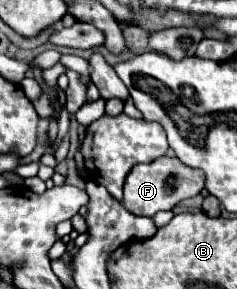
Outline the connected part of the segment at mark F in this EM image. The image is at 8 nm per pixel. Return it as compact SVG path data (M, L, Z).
M160 157L158 161L136 165L130 171L130 177L126 179L126 185L124 185L122 203L134 215L152 217L158 211L174 209L174 205L178 205L188 197L198 195L202 189L204 189L202 173L194 173L194 169L186 169L186 165L182 165L182 161L178 161L176 157Z

